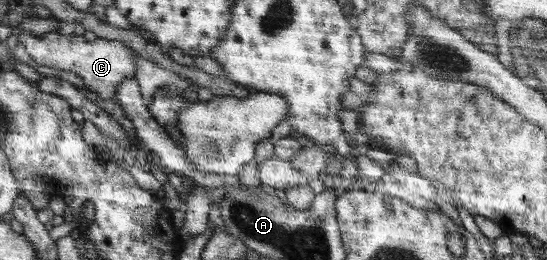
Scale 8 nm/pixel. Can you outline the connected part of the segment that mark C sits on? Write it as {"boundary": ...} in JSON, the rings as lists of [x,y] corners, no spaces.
{"boundary":[[[23,31],[19,35],[19,43],[37,63],[78,74],[86,83],[85,89],[97,93],[103,100],[112,99],[123,80],[135,80],[135,52],[119,40],[97,37],[88,42],[83,35],[65,36],[53,31],[38,36],[34,32]]]}

